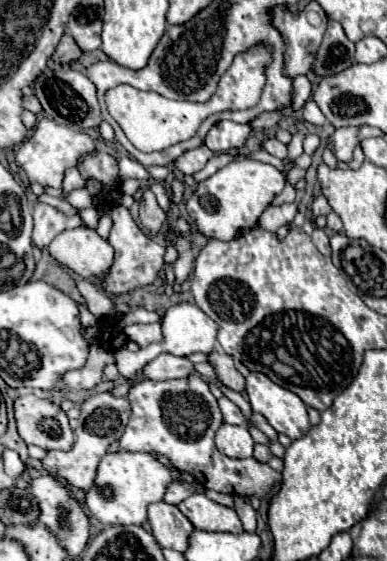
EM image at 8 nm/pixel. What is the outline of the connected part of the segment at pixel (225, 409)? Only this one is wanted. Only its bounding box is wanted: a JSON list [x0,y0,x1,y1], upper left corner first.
[219,398,245,426]

